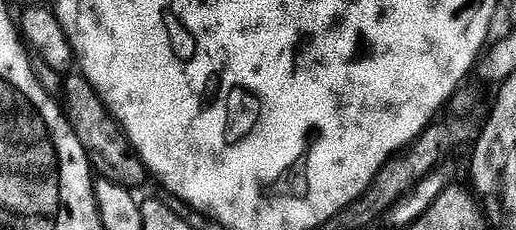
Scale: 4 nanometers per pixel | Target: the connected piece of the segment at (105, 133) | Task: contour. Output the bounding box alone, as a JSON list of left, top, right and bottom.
[61,73,149,188]

